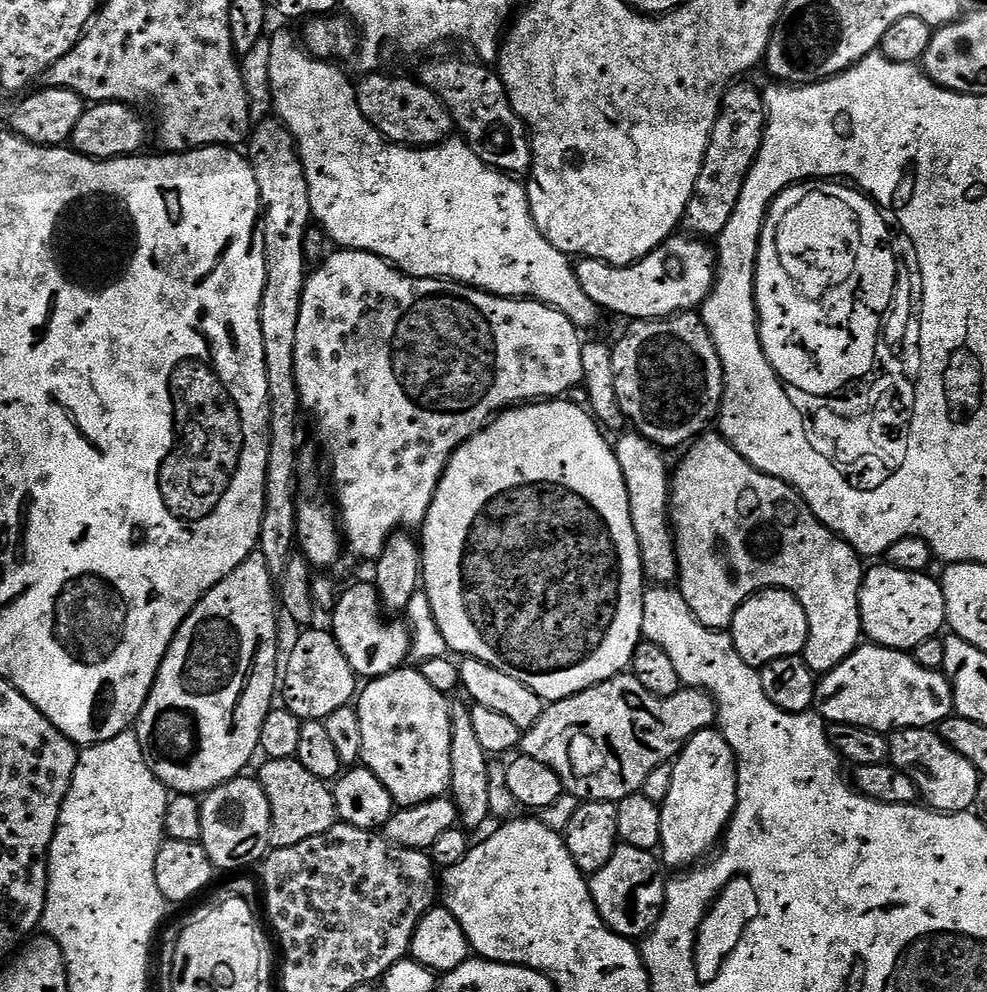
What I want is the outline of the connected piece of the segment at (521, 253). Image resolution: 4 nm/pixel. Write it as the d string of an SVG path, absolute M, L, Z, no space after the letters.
M276 32L267 41L268 44L268 84L272 87L272 104L276 107L275 115L290 130L296 139L296 151L300 153L300 161L306 174L306 186L310 190L310 210L313 221L324 227L324 232L336 243L340 250L354 252L372 252L387 260L394 268L400 269L408 276L417 276L420 280L455 280L458 284L467 284L470 288L478 288L482 292L491 292L494 296L511 296L525 300L537 300L570 318L574 326L581 330L592 328L602 317L602 309L590 297L576 277L573 261L564 253L559 252L552 243L538 230L532 217L530 202L528 201L527 187L519 179L511 175L498 172L491 168L474 150L470 150L467 140L463 138L449 138L433 148L410 148L402 144L394 144L385 140L384 135L376 129L362 114L356 101L356 90L353 81L348 81L348 76L340 68L335 68L335 63L319 60L307 51L299 39L296 40L288 32Z

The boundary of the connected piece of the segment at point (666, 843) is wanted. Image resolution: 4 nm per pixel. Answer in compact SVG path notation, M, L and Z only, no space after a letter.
M715 727L694 734L694 738L690 738L672 764L670 794L666 794L664 803L660 805L660 848L663 863L669 869L691 869L705 859L703 856L708 851L711 853L721 843L732 822L732 815L736 812L739 785L738 757L723 734Z

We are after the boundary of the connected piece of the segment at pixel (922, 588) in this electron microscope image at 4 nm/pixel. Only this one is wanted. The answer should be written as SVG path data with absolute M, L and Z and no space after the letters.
M891 566L883 567L869 567L864 573L864 581L860 587L860 627L863 635L873 644L901 650L914 649L922 642L939 637L940 627L943 629L948 619L941 581L931 580L931 575L923 572L907 572Z

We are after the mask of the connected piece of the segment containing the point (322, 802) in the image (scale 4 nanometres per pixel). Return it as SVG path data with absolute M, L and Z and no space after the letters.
M265 759L260 768L258 779L266 798L270 802L270 845L272 848L285 848L286 846L298 846L298 842L306 842L306 838L318 838L318 834L326 834L338 823L336 815L336 803L332 797L331 787L325 781L314 778L306 766L296 759L270 760Z

